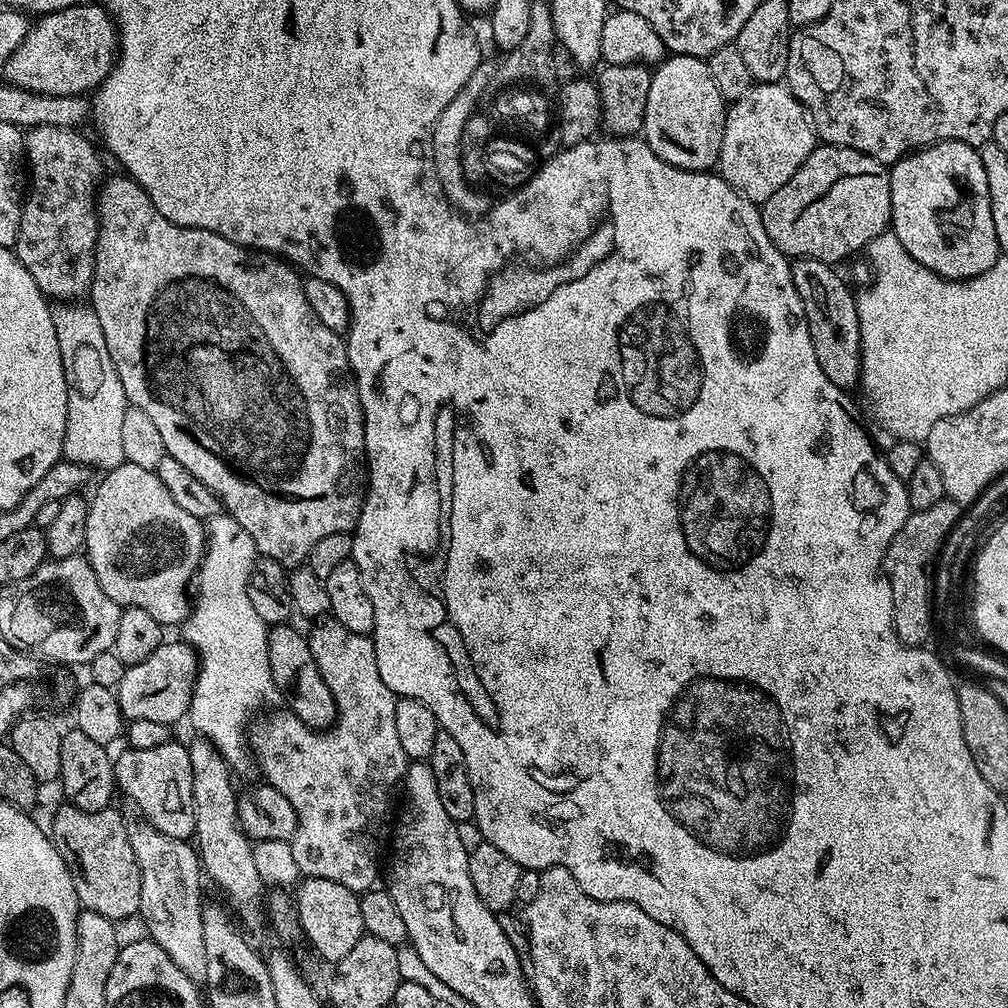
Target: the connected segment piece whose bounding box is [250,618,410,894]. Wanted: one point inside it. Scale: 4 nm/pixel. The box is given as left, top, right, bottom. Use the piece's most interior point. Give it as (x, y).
(340, 781)

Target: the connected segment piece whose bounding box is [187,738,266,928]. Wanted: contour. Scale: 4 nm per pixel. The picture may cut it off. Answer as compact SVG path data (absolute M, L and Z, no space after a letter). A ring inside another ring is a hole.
M196 738L187 749L194 782L194 847L200 857L200 867L207 879L209 876L228 895L227 903L233 913L240 913L239 921L250 928L260 928L266 924L266 885L254 866L253 841L244 835L236 818L238 792L232 789L230 769L220 751L208 740Z

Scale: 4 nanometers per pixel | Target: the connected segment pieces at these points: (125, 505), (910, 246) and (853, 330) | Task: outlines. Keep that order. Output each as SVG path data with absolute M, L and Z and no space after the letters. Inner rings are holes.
M127 462L117 463L115 468L109 468L103 473L104 476L100 480L100 485L96 488L96 493L90 496L88 500L88 513L86 514L86 538L84 539L83 551L86 553L90 566L94 570L94 574L98 578L98 586L102 586L102 590L106 594L106 598L113 600L115 604L137 608L138 610L146 610L146 614L150 614L150 618L154 618L162 626L168 624L183 625L184 620L190 611L190 596L184 591L189 591L190 585L193 583L196 575L196 569L200 566L200 561L204 558L204 546L206 543L206 524L205 521L199 520L194 514L182 510L182 506L178 506L178 502L174 502L174 498L170 498L170 490L166 490L166 486L162 486L162 482L157 478L155 472L147 472L142 470L142 466L134 466Z
M940 140L936 144L928 145L927 148L921 148L903 156L891 165L888 177L890 178L890 206L892 207L890 231L896 235L898 242L902 242L902 246L906 246L906 254L910 254L910 258L914 258L919 264L934 270L947 280L969 280L990 270L994 266L994 262L1000 259L1002 255L1000 243L998 242L998 234L994 230L994 214L990 210L990 186L986 182L986 170L977 149L961 140Z
M802 256L793 259L791 266L792 281L804 303L810 342L814 346L814 354L818 354L818 366L822 366L822 374L826 374L826 378L830 378L830 382L842 390L855 389L860 382L860 327L854 292L848 289L847 282L836 273L837 269L826 262Z

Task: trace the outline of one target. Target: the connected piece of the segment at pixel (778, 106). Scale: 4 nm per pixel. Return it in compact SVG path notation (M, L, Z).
M753 83L742 98L731 101L724 117L719 175L741 196L760 206L790 178L818 147L816 129L804 107L783 83Z

